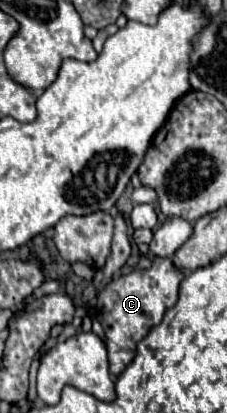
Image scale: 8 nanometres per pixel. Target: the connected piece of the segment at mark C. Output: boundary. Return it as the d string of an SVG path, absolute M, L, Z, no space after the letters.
M153 258L151 268L135 270L127 276L119 276L109 282L97 294L95 318L101 322L107 338L107 354L109 354L109 372L119 376L135 358L137 344L147 332L157 326L163 314L175 306L179 284L185 278L185 272L179 270L171 258Z

